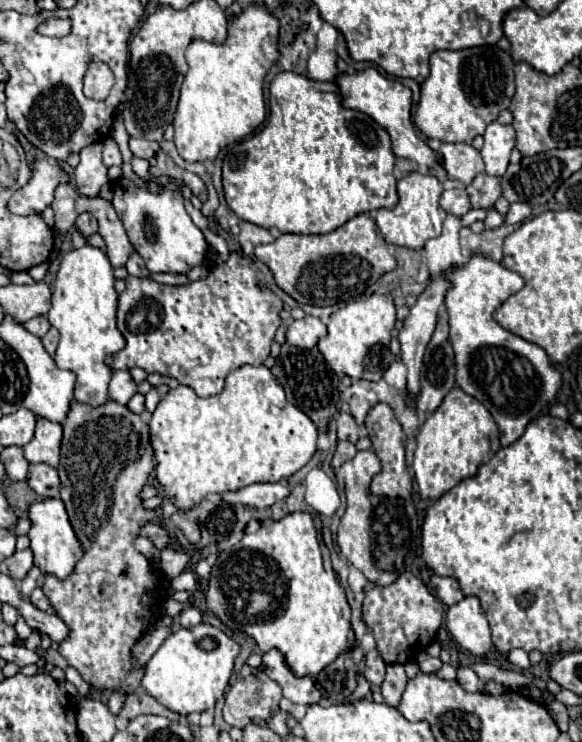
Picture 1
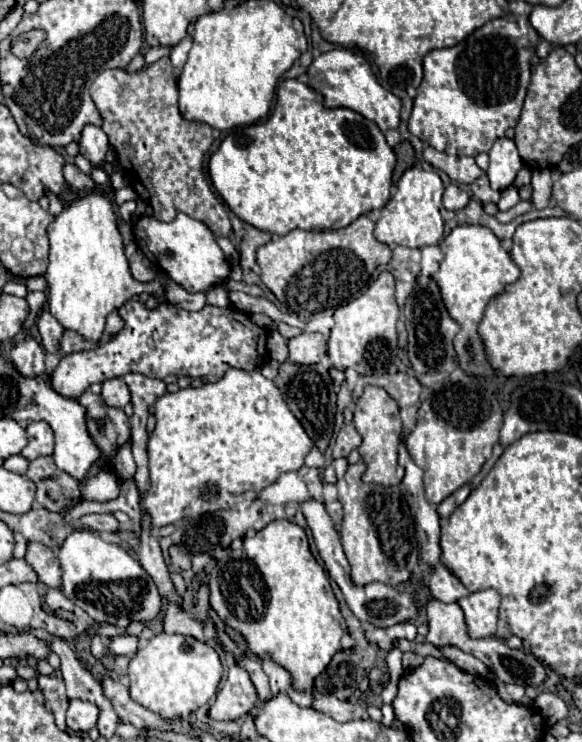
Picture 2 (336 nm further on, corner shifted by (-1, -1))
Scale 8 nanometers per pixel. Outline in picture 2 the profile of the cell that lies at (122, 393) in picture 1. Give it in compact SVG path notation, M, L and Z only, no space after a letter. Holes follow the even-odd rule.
M112 378L102 382L102 398L108 406L124 408L130 402L130 390L122 378Z

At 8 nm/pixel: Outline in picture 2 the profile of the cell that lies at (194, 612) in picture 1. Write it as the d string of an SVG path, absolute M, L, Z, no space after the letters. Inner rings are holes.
M170 600L164 602L164 632L166 634L184 634L192 636L196 640L204 640L202 626L178 604L172 604Z

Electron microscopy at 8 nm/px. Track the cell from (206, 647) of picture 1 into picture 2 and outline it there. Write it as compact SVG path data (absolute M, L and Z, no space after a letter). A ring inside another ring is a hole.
M160 632L154 638L150 638L146 646L142 646L138 650L136 658L130 662L128 676L130 676L130 696L132 696L132 700L136 700L144 708L164 716L166 720L174 720L176 716L188 718L190 712L196 712L200 706L204 706L216 694L220 678L222 678L222 662L220 662L218 652L214 650L214 646L208 644L208 642L200 642L196 638L182 636L182 634Z

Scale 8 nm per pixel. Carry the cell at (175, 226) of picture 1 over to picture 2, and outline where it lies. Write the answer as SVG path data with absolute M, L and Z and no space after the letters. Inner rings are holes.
M178 212L172 222L162 222L154 216L142 216L134 222L134 238L140 248L150 254L154 264L188 292L206 292L208 288L222 284L230 274L230 264L216 244L210 228L188 214Z

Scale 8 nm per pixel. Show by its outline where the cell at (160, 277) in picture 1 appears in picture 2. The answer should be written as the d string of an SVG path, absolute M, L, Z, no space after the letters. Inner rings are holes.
M218 286L218 288L210 288L210 290L206 292L206 296L208 296L208 302L214 304L214 306L230 306L228 294L226 294L226 290L224 290L222 286Z

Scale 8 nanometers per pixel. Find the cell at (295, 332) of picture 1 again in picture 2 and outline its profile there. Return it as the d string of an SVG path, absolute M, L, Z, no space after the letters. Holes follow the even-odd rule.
M302 332L288 340L290 362L316 364L326 354L326 336L318 332Z

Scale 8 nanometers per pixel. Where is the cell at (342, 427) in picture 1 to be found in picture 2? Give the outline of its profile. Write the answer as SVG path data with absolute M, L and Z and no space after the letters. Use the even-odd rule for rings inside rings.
M344 424L342 430L338 432L336 436L336 446L334 446L334 458L340 458L340 456L348 456L350 450L358 448L362 444L362 436L358 434L358 430L352 426L352 424Z

